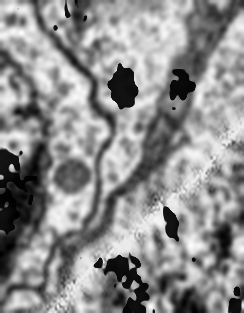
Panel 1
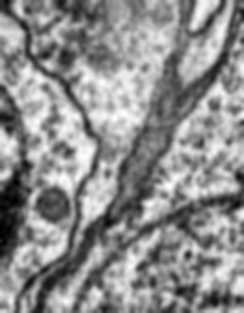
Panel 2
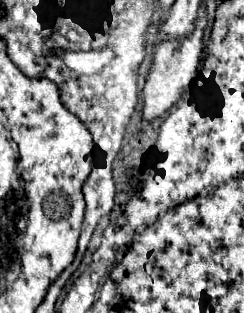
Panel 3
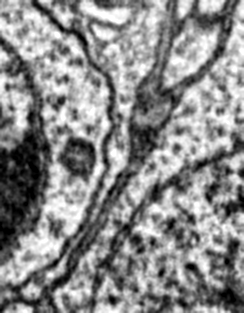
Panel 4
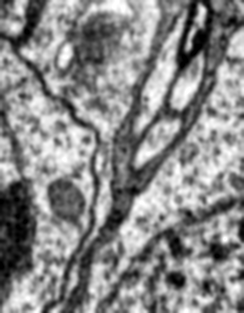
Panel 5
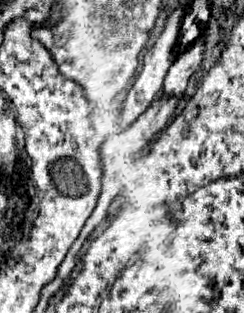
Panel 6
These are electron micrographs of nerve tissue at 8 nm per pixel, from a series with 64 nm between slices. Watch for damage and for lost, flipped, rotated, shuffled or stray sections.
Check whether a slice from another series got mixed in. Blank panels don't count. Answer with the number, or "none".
none

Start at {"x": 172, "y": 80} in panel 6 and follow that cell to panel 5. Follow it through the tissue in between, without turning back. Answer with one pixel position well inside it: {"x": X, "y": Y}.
{"x": 188, "y": 84}

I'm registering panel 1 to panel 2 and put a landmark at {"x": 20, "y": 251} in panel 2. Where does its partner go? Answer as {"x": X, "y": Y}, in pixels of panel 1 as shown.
{"x": 45, "y": 222}

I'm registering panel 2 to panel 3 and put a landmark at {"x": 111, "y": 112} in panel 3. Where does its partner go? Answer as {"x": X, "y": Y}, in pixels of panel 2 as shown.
{"x": 120, "y": 115}

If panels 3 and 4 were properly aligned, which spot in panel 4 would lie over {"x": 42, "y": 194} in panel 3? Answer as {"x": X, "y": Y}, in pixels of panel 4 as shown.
{"x": 63, "y": 147}

